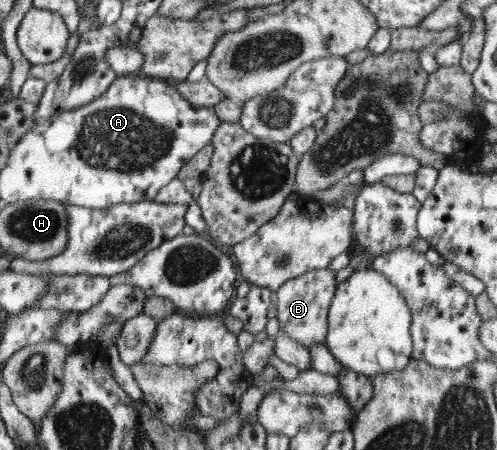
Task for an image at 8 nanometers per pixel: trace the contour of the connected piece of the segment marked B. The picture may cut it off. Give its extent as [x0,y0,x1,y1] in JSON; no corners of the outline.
[275,268,336,347]

